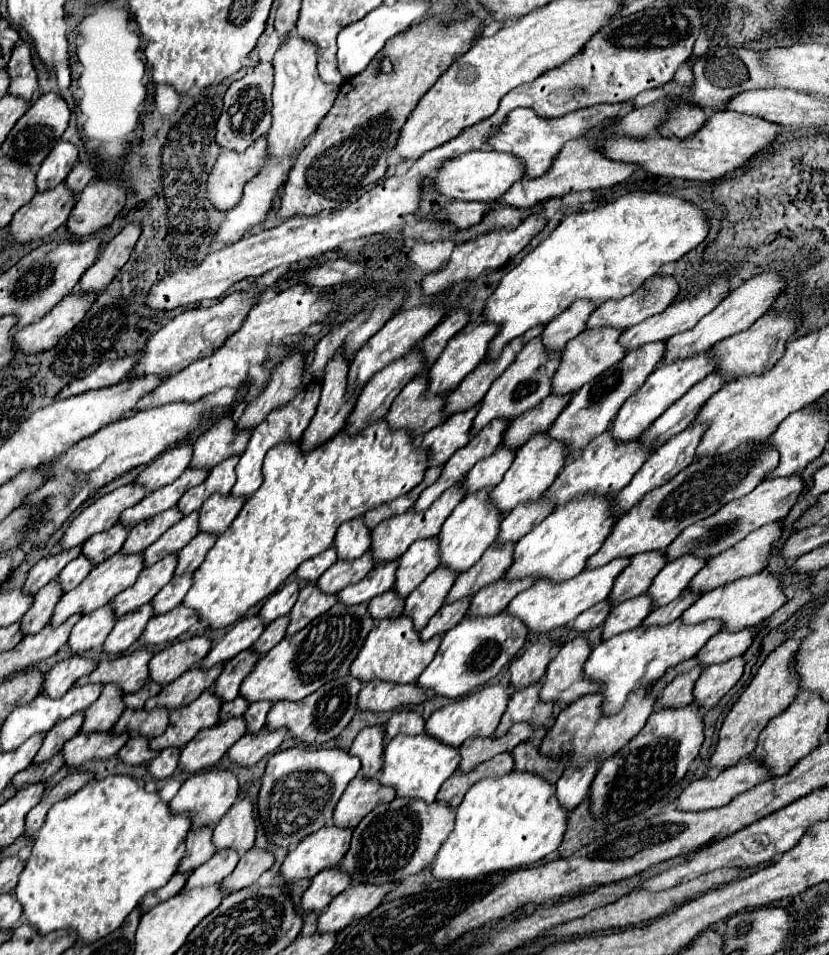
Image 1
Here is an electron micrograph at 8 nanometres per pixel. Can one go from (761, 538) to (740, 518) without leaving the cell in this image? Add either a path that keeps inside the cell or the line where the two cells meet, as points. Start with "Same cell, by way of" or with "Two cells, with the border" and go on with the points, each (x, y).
Two cells, with the border (709, 560), (712, 557), (716, 557), (716, 555), (720, 555), (726, 549), (730, 549), (730, 547), (745, 539), (756, 529), (768, 523), (781, 520)

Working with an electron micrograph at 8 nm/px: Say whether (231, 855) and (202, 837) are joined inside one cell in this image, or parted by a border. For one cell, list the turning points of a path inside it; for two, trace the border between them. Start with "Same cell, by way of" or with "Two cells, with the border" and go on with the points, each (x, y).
Two cells, with the border (191, 872), (206, 863), (218, 851)

